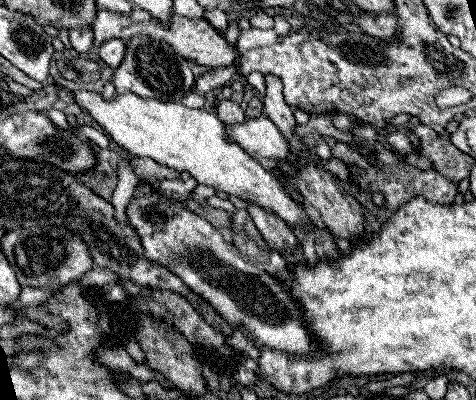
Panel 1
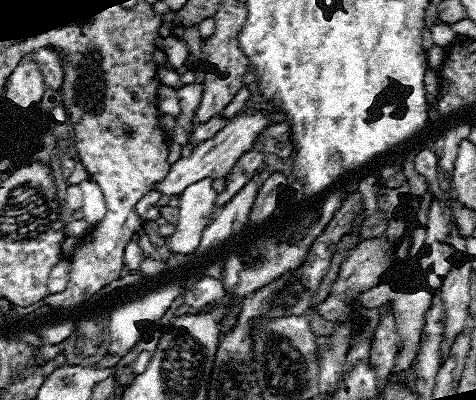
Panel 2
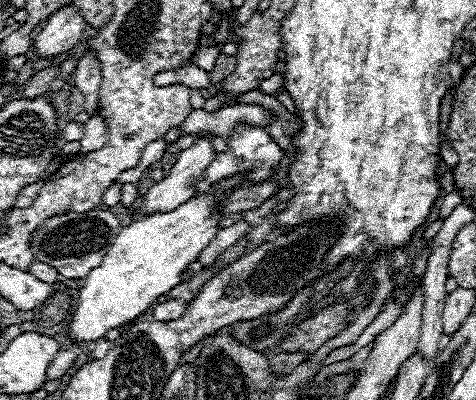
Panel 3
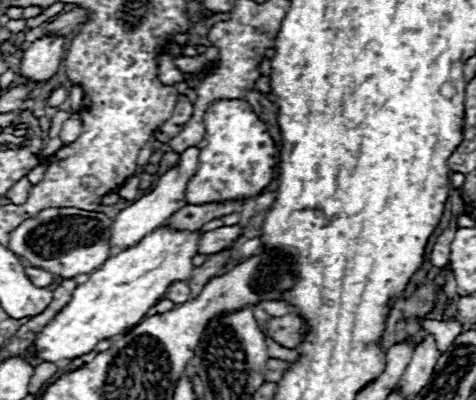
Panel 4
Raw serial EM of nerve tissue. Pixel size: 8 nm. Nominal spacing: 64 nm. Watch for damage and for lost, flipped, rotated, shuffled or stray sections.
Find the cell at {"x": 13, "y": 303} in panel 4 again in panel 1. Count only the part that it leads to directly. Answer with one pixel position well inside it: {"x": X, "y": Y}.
{"x": 81, "y": 39}

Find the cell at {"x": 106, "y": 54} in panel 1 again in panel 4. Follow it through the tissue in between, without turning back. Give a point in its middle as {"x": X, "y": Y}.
{"x": 42, "y": 279}

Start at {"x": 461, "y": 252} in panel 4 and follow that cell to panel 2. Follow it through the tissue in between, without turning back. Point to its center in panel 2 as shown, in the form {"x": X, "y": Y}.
{"x": 472, "y": 181}

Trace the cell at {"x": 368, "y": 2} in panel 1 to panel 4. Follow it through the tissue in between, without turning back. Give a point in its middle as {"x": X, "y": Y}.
{"x": 42, "y": 59}

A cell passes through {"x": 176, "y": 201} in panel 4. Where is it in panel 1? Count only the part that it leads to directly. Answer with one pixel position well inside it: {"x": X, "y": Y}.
{"x": 259, "y": 138}

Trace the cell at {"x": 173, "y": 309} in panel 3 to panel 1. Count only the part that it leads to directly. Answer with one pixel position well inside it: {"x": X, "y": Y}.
{"x": 122, "y": 196}

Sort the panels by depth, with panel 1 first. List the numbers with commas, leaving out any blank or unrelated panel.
1, 2, 3, 4

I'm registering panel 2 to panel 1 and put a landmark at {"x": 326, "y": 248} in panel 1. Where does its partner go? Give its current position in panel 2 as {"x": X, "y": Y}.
{"x": 289, "y": 134}

